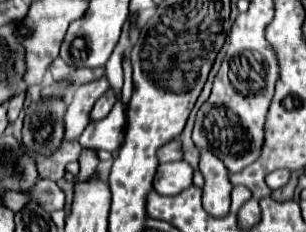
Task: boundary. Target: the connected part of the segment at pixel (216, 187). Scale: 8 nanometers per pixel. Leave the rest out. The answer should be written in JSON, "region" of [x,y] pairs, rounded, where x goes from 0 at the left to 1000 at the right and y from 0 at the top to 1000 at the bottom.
{"region":[[[660,655],[654,672],[654,741],[673,776],[667,793],[667,897],[693,931],[739,931],[752,897],[752,741],[693,655]]]}

